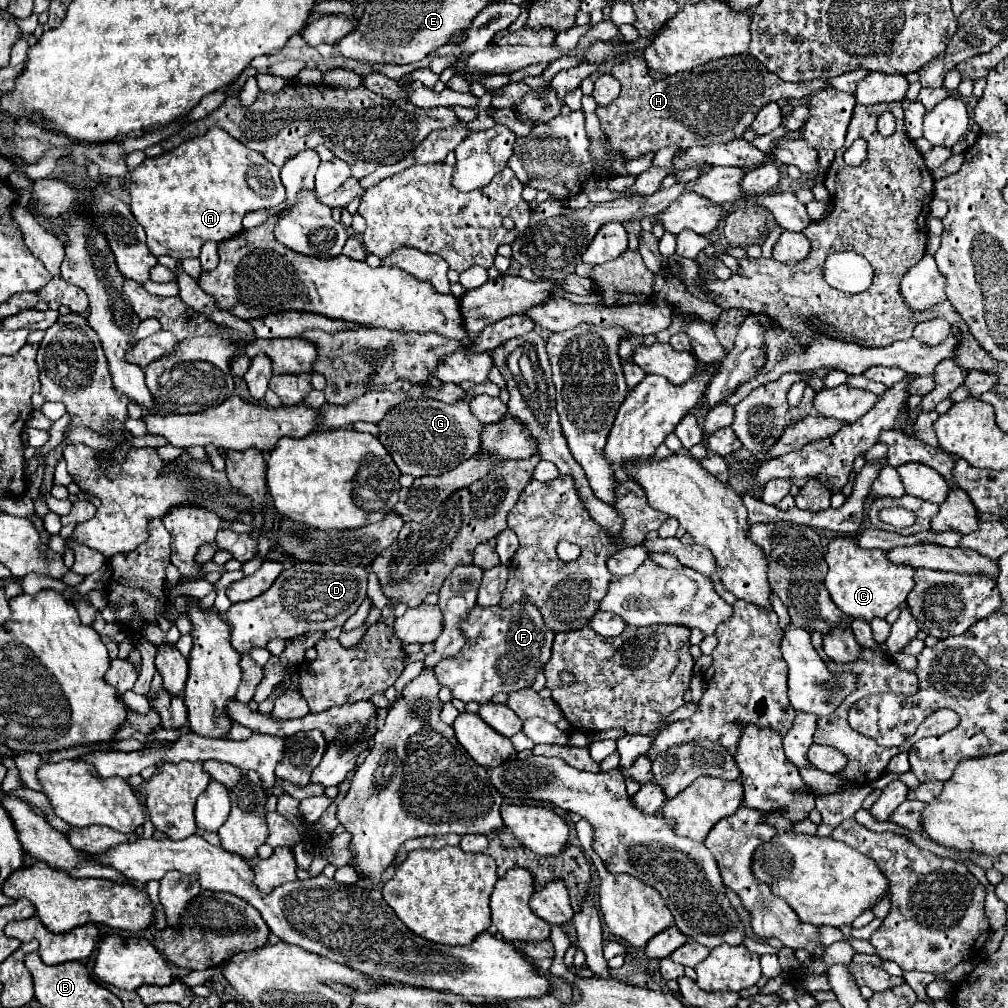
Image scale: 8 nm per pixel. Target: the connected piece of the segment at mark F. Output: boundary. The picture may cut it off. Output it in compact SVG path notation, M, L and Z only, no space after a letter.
M512 603L510 607L480 607L468 613L460 623L460 631L466 637L460 653L442 659L434 673L436 679L452 689L454 699L464 703L488 703L496 693L512 693L532 687L536 671L540 665L548 663L554 641L554 631L550 631L542 619L542 613L530 603Z

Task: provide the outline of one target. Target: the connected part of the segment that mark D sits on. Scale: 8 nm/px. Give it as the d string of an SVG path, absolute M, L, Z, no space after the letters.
M290 563L274 585L256 599L234 603L222 617L232 625L232 645L238 653L266 647L270 639L294 639L314 631L330 631L356 613L367 597L368 573L350 565Z

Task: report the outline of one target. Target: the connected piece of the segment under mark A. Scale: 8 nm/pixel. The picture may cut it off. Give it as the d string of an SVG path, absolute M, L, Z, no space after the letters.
M212 127L206 135L188 139L174 151L162 153L154 159L146 159L142 165L138 165L132 171L130 197L130 211L144 227L148 237L148 249L152 251L152 255L170 255L174 259L186 259L198 257L200 247L206 241L220 243L236 237L244 229L242 219L246 213L282 205L286 201L286 191L280 181L278 167L274 167L256 151L250 151L246 145L234 141L226 131Z

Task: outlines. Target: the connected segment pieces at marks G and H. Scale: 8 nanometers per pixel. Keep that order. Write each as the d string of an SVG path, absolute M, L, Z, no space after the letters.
M420 399L420 401L404 401L390 409L386 417L378 423L378 439L398 465L402 473L410 473L412 477L424 477L424 475L440 475L442 471L448 471L468 459L480 459L482 457L482 445L480 435L484 425L472 415L470 403L442 403L436 399Z
M734 55L710 61L688 73L678 73L662 81L650 79L644 59L628 57L616 63L610 71L622 83L618 99L606 107L598 107L602 131L618 151L626 151L630 159L646 153L656 153L666 145L680 145L686 151L692 145L728 143L740 139L750 127L756 113L780 97L800 99L828 87L828 79L806 83L788 83L768 71L752 55Z

